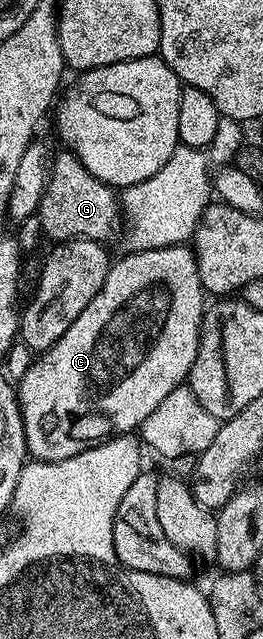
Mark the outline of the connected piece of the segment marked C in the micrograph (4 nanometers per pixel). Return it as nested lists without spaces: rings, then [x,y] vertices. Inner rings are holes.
[[[189,244],[169,245],[163,249],[149,249],[139,253],[127,252],[126,257],[122,257],[111,264],[108,275],[104,279],[104,287],[96,291],[96,299],[80,311],[76,318],[76,323],[60,335],[60,339],[51,349],[46,350],[37,359],[34,359],[27,373],[16,381],[16,392],[18,394],[18,406],[22,412],[22,422],[24,423],[24,439],[26,440],[27,454],[35,461],[63,461],[72,459],[72,455],[80,455],[80,451],[88,451],[92,447],[102,445],[105,441],[111,441],[113,437],[130,435],[135,432],[160,403],[164,403],[173,389],[177,385],[183,384],[189,378],[192,371],[192,363],[196,363],[196,353],[200,347],[200,327],[202,326],[202,314],[204,304],[204,290],[198,278],[198,261],[194,258],[194,250]]]

